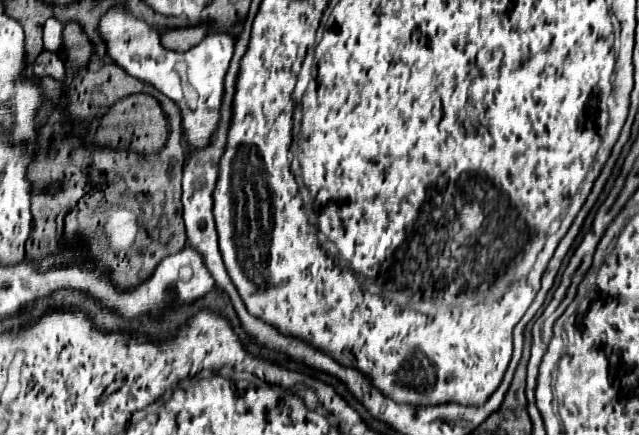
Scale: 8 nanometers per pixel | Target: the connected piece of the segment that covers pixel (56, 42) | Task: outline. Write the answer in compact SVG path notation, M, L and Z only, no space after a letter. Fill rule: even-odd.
M54 18L46 20L46 24L44 24L44 50L53 52L64 60L66 55L63 52L62 32L63 26L58 20L54 20Z

